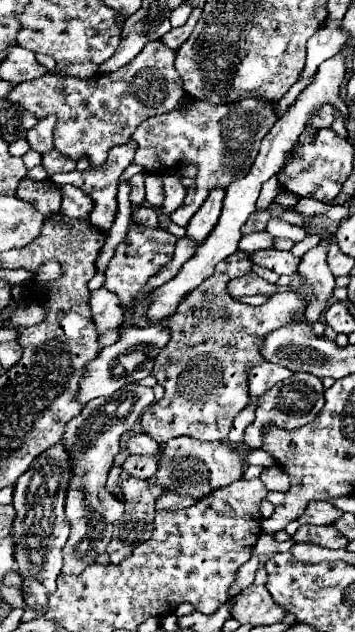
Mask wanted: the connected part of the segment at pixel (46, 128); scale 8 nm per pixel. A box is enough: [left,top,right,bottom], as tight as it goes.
[27,115,55,153]

